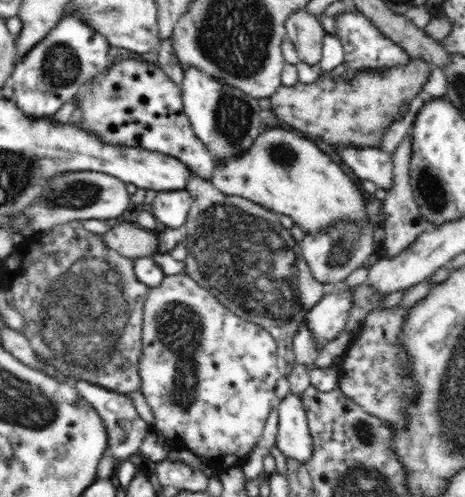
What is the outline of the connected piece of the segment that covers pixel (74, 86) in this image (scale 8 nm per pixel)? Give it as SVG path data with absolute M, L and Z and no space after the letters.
M77 14L63 16L60 23L48 32L48 36L36 46L32 46L28 54L24 54L24 58L17 62L10 76L13 88L12 100L30 118L50 118L63 104L72 101L86 82L90 82L92 78L96 78L106 70L111 64L108 58L110 46L111 44L106 41L104 35L85 24Z

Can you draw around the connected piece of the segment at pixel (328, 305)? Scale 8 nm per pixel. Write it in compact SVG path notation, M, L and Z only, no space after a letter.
M340 290L325 294L308 312L305 324L318 339L318 352L340 332L344 332L348 314L352 308L352 291Z

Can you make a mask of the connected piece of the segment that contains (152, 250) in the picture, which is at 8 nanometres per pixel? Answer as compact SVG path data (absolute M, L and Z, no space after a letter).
M119 222L101 234L102 242L126 258L150 257L162 250L160 232L146 230L130 222Z

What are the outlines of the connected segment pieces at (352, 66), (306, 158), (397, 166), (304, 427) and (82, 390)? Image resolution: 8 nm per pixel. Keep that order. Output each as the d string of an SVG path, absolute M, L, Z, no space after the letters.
M352 5L352 10L336 15L335 34L342 41L345 50L344 62L347 69L339 77L344 81L349 81L362 69L368 69L368 71L378 69L379 71L386 67L406 64L410 60L405 49L398 46L392 39L385 37L367 16L359 12L354 5Z
M281 127L263 128L259 137L245 153L230 158L228 162L219 162L212 169L211 181L224 194L244 197L274 213L290 216L294 224L302 228L304 234L325 231L326 227L338 221L358 225L369 221L364 207L364 192L361 193L360 188L344 173L344 170L313 141Z
M406 135L398 144L394 156L392 158L394 170L392 170L392 188L386 192L385 199L383 200L384 211L384 241L382 256L385 258L394 258L400 252L404 252L422 234L432 228L426 219L422 218L418 205L416 204L412 187L410 186L409 166L412 158L411 154L411 135Z
M290 391L286 398L281 400L279 405L276 406L280 418L276 446L285 458L294 458L299 463L308 461L312 452L312 437L310 437L307 414L302 404L301 396Z
M84 380L70 382L74 384L79 396L86 400L86 403L92 405L101 416L108 432L108 452L111 453L116 462L128 461L132 454L138 452L142 440L150 430L150 424L146 423L138 414L128 395L104 389L102 386Z

